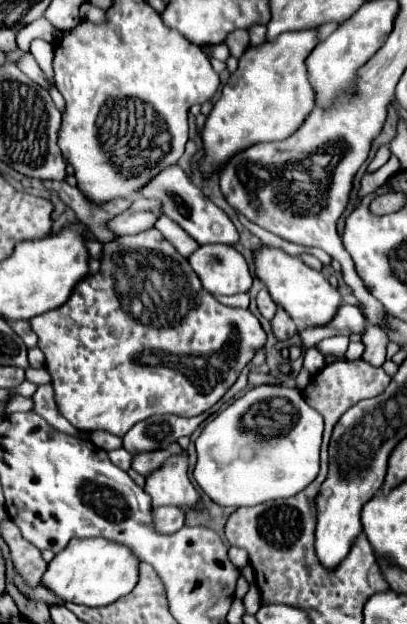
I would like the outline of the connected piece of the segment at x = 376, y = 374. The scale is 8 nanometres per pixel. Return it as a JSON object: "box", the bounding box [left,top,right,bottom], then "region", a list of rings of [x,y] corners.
{"box":[303,359,391,445],"region":[[[363,359],[357,361],[345,361],[341,365],[327,365],[323,367],[311,381],[309,385],[303,389],[303,399],[317,409],[323,419],[325,419],[325,433],[323,433],[323,443],[327,445],[333,433],[335,423],[341,419],[341,415],[351,409],[355,403],[359,403],[361,399],[369,399],[369,397],[377,397],[387,385],[389,385],[391,377],[381,369],[381,367],[373,367]]]}

